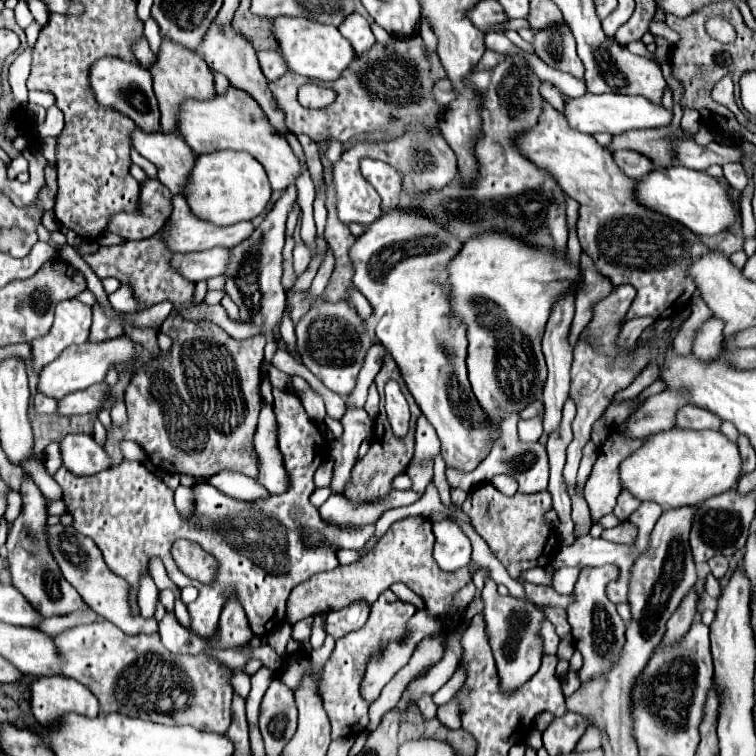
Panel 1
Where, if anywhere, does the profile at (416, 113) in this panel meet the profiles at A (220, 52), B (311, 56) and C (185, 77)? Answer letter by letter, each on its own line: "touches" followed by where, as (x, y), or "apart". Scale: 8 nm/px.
A: touches (277, 105)
B: touches (341, 73)
C: apart

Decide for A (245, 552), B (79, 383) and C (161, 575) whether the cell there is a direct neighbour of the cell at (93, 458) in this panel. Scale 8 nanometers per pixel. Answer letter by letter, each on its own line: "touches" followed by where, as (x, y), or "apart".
A: touches (83, 475)
B: apart
C: apart

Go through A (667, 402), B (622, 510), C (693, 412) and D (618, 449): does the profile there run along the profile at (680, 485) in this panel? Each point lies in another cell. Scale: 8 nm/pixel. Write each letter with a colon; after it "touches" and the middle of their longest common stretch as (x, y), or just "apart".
A: touches (659, 431)
B: touches (632, 493)
C: touches (697, 430)
D: touches (623, 461)

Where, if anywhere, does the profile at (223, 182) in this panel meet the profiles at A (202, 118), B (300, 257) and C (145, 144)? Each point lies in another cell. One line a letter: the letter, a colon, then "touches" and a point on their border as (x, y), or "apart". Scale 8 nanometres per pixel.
A: touches (250, 155)
B: apart
C: touches (189, 176)

